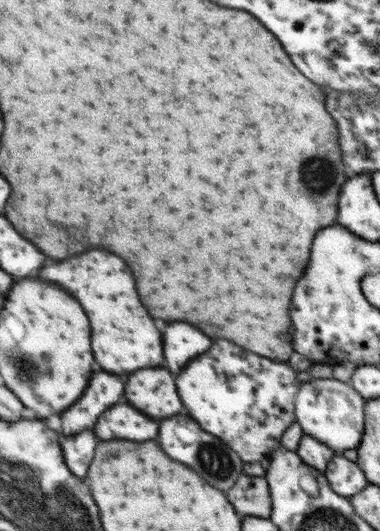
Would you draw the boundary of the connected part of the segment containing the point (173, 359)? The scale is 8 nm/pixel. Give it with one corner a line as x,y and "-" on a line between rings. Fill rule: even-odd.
171,323
165,327
165,357
169,357
165,365
167,369
173,369
173,373
181,373
181,365
187,365
191,359
205,353
209,347
211,347
211,339
189,323

